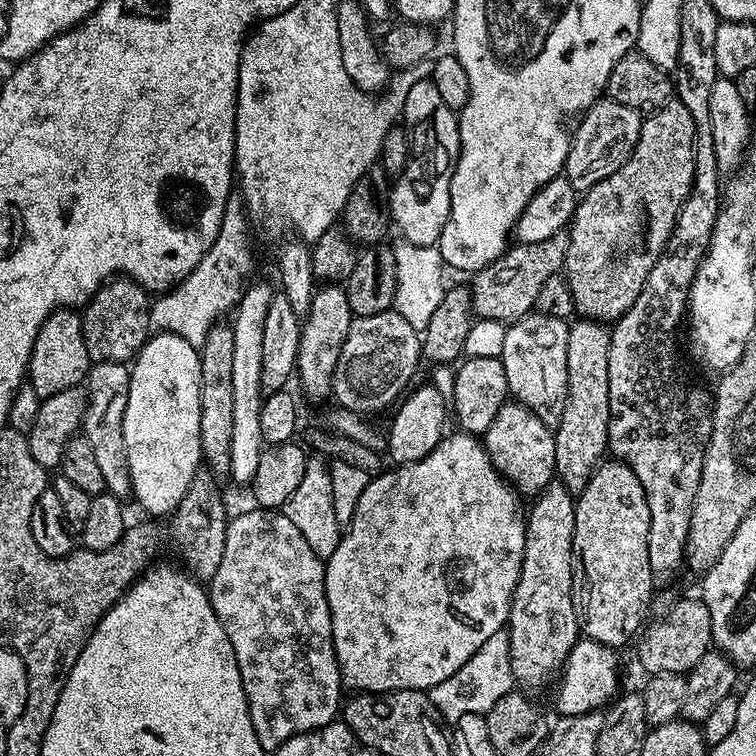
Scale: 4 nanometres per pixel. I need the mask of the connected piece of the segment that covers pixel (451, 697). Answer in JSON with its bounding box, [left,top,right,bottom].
[427,630,513,722]

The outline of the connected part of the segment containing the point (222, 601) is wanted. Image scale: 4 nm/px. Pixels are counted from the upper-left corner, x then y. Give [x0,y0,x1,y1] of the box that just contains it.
[210,506,342,753]

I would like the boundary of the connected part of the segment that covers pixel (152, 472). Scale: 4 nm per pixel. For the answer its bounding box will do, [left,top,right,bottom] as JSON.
[122,332,202,517]

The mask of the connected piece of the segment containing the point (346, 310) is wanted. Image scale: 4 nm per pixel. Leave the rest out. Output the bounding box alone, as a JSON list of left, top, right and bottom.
[295,282,353,400]

